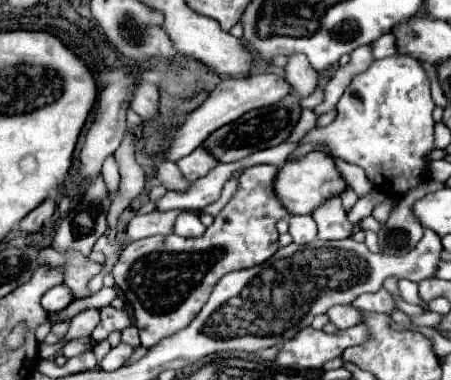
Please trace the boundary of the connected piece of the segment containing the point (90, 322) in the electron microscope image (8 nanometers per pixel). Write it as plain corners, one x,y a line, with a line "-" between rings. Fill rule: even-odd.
96,308
82,310
80,314
76,314
70,320
70,330
68,330
66,338
68,340
72,340
72,338
86,338
86,336
92,334
92,330
98,326
98,322
100,322
100,316
98,316

